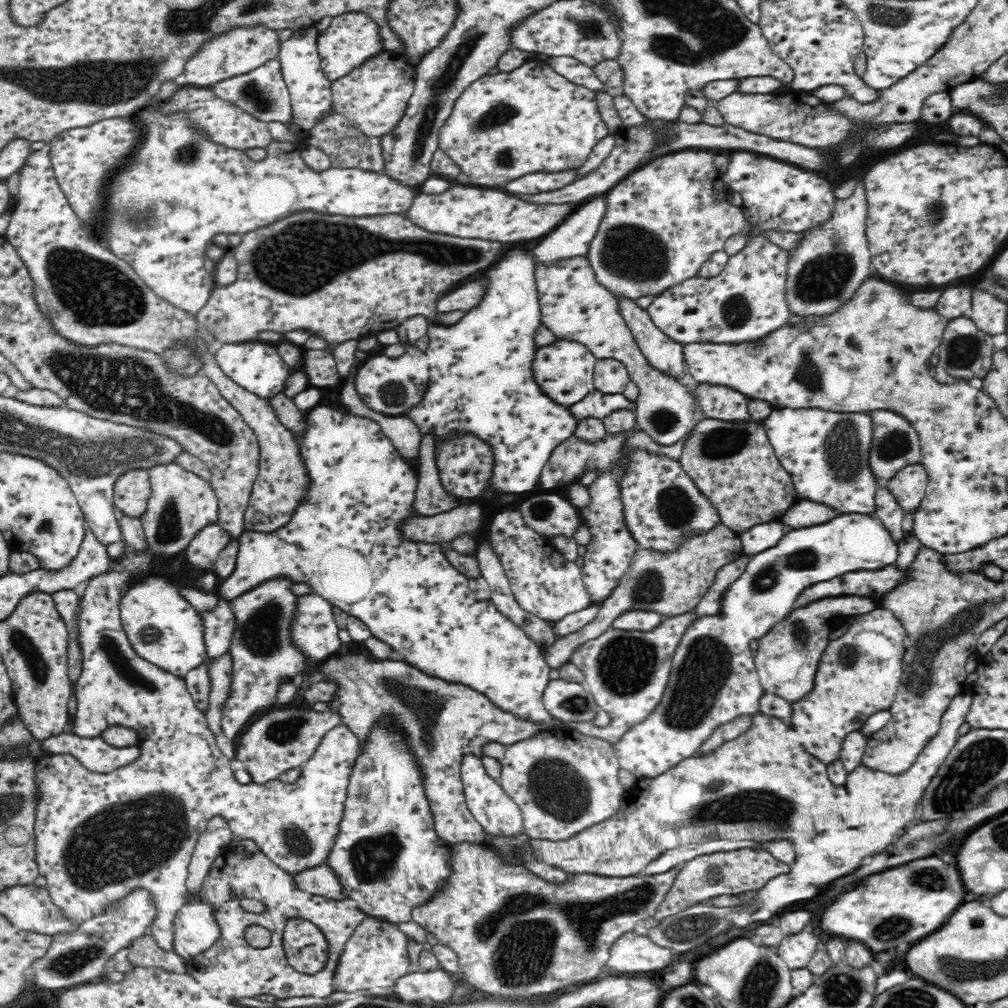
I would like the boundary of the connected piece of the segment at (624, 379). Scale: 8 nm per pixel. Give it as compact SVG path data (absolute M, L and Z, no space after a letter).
M605 358L597 359L593 387L604 394L622 394L631 378L623 362Z

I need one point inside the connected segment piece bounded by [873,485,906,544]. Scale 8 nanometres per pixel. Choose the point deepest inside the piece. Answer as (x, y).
(885, 508)

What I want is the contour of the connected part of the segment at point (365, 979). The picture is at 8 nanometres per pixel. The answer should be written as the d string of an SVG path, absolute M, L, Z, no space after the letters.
M364 917L339 954L331 980L334 999L342 998L344 992L354 990L364 990L368 993L388 991L399 978L408 974L408 943L396 925L374 917Z

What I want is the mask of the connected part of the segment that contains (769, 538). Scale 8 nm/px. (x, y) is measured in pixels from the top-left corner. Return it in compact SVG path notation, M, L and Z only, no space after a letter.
M781 520L754 526L746 533L740 534L743 552L750 557L776 546L787 530L790 528L786 528Z

